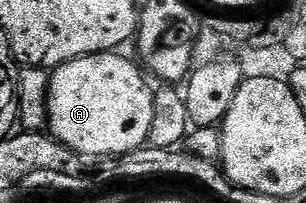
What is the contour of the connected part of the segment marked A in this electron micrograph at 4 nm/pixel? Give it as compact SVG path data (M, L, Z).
M118 52L85 54L82 58L53 67L46 91L46 120L49 133L57 142L88 156L117 156L147 145L155 91L146 83L147 75L140 69L139 63L129 62L120 55Z

